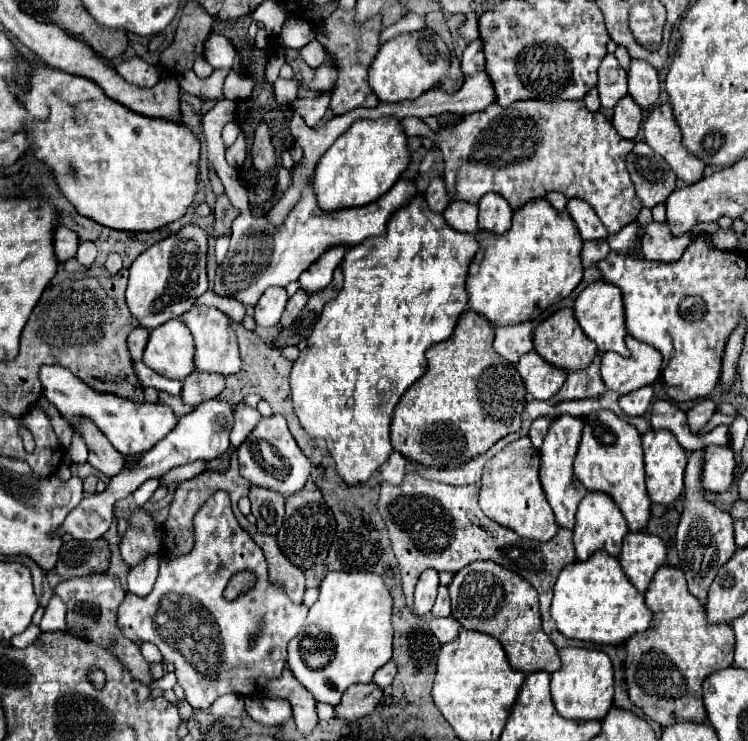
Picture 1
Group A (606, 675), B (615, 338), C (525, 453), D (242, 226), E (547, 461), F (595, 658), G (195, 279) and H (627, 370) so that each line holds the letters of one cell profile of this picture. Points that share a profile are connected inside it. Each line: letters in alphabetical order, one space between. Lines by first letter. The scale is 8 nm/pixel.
A F
B
C
D
E
G
H

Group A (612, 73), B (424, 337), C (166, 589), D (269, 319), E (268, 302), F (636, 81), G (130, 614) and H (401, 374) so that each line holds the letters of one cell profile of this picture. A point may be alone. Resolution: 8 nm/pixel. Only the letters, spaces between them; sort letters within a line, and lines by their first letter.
A
B H
C G
D E
F

